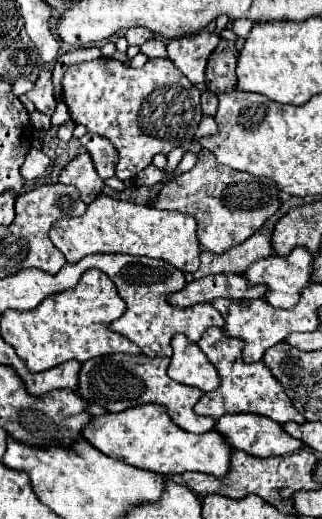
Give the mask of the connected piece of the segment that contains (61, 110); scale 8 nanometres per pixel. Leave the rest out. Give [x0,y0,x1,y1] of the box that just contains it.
[52,101,70,127]

